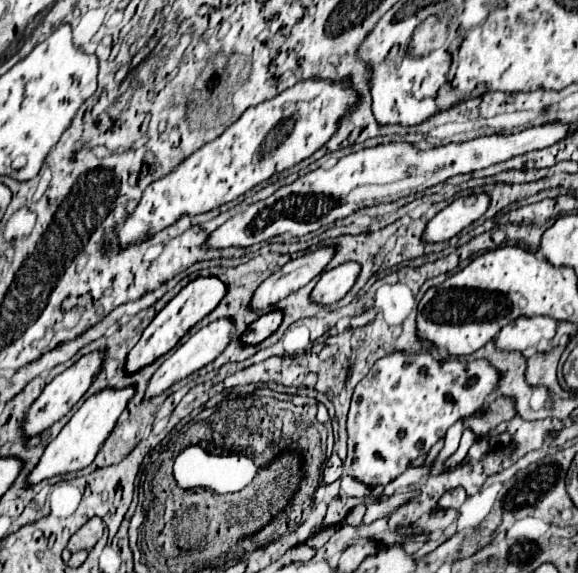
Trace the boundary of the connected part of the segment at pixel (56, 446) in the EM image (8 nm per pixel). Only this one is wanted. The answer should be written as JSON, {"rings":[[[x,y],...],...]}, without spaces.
{"rings":[[[130,384],[130,386],[124,386],[124,388],[106,388],[106,390],[90,396],[76,410],[76,414],[62,428],[62,432],[46,446],[38,466],[28,476],[28,484],[32,486],[32,484],[38,484],[44,478],[78,472],[78,470],[90,466],[94,462],[98,450],[102,448],[102,442],[106,442],[106,438],[110,436],[110,430],[114,430],[120,414],[126,410],[126,406],[128,406],[128,402],[132,400],[134,394],[136,394],[136,386]]]}

